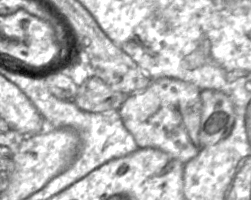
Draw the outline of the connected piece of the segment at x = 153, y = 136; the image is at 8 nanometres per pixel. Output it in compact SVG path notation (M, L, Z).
M178 79L152 80L146 89L128 95L118 112L139 148L161 150L186 164L201 150L201 91L194 84Z

